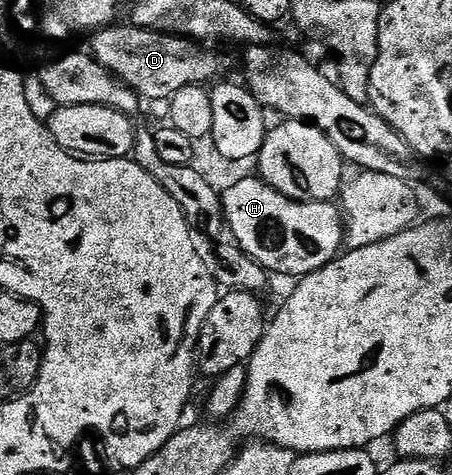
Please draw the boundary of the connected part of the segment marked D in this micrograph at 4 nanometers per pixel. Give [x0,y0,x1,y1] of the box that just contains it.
[89,22,219,101]

